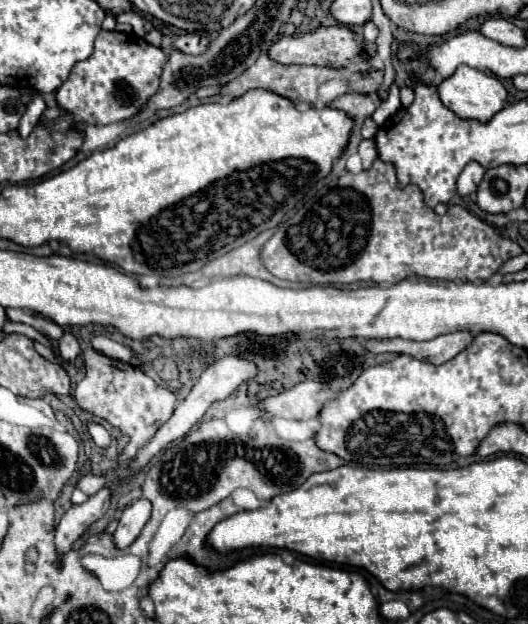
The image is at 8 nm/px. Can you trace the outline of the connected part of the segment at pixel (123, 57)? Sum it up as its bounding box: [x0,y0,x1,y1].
[57,30,165,126]

